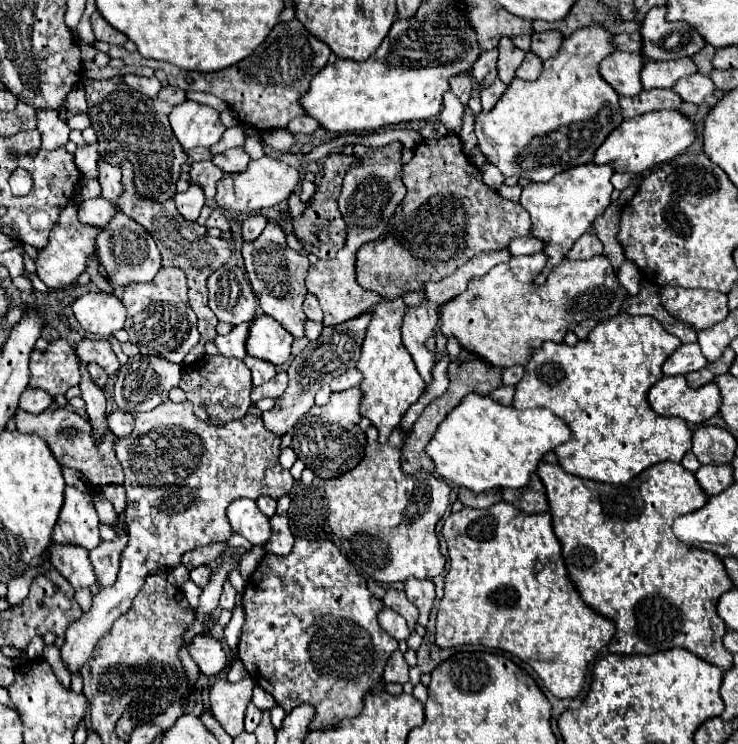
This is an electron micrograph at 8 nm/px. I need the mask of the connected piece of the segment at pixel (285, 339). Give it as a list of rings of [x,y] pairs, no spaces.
[[[263,314],[255,318],[249,330],[247,354],[281,366],[291,358],[291,344],[293,336],[289,336],[289,332],[277,324],[277,320]]]

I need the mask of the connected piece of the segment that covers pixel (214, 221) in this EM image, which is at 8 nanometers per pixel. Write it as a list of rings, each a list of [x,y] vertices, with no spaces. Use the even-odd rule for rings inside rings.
[[[213,210],[211,212],[211,216],[207,218],[207,222],[205,222],[205,228],[219,228],[219,230],[223,230],[223,232],[229,232],[229,224],[227,224],[227,218],[219,212],[219,210]]]

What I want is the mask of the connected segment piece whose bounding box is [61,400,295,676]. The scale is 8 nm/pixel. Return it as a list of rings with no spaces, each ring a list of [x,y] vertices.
[[[171,400],[161,402],[157,408],[149,412],[135,412],[135,428],[129,436],[117,438],[113,448],[117,452],[117,460],[125,472],[125,494],[127,494],[127,510],[125,510],[125,524],[129,542],[121,556],[121,570],[117,582],[111,588],[101,588],[93,596],[91,612],[83,614],[83,620],[73,622],[67,628],[65,644],[61,646],[61,658],[67,670],[77,676],[83,664],[93,656],[93,650],[101,636],[109,632],[117,616],[121,616],[143,588],[145,578],[149,572],[161,572],[163,568],[171,570],[181,564],[185,552],[205,546],[219,540],[229,540],[233,534],[229,528],[227,508],[235,498],[249,498],[257,500],[259,496],[279,498],[293,488],[295,478],[289,470],[279,464],[279,446],[281,436],[269,432],[263,426],[263,420],[253,414],[245,414],[241,420],[231,420],[223,426],[215,426],[211,422],[203,422],[193,414],[193,406],[189,400],[175,404]]]

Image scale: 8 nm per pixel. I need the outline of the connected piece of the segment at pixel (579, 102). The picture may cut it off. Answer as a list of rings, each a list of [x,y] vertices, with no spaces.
[[[595,22],[573,32],[565,38],[561,52],[543,62],[543,72],[537,80],[529,82],[515,78],[491,112],[477,114],[475,134],[479,140],[479,150],[491,164],[501,170],[505,178],[521,176],[531,178],[533,182],[547,182],[559,172],[565,172],[579,164],[589,164],[597,148],[607,140],[609,132],[613,132],[617,124],[623,122],[619,94],[599,74],[601,60],[615,52],[613,38],[613,32],[603,28],[603,22]]]

